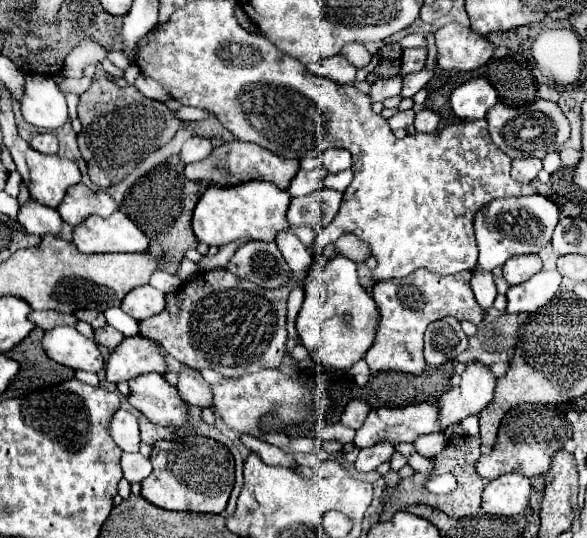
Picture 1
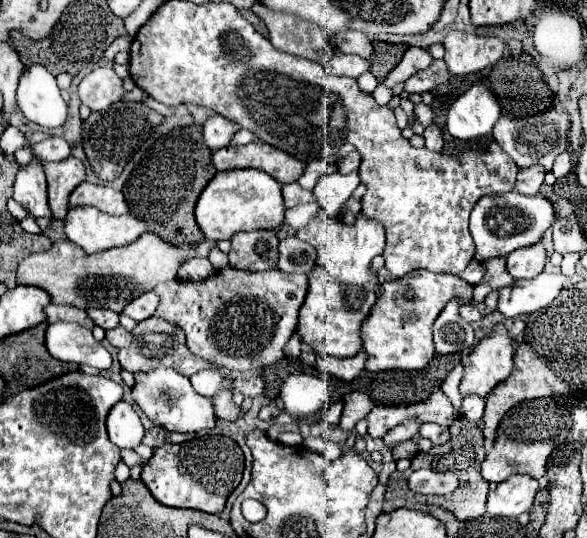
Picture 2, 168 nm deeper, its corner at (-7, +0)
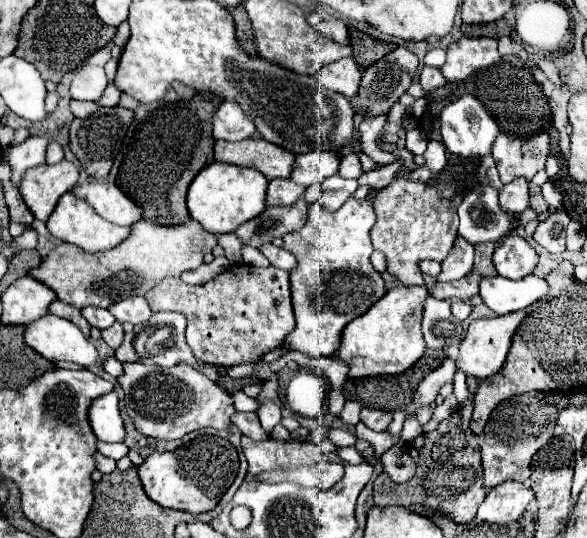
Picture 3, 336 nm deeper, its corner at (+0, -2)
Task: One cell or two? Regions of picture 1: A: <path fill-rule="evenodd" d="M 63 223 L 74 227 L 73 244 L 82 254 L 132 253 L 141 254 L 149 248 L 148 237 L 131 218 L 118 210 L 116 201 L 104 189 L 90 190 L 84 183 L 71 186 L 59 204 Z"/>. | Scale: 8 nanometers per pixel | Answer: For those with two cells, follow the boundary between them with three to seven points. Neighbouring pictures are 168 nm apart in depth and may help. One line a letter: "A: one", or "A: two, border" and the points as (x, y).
A: two, border (118, 210), (108, 217), (92, 214), (74, 227)

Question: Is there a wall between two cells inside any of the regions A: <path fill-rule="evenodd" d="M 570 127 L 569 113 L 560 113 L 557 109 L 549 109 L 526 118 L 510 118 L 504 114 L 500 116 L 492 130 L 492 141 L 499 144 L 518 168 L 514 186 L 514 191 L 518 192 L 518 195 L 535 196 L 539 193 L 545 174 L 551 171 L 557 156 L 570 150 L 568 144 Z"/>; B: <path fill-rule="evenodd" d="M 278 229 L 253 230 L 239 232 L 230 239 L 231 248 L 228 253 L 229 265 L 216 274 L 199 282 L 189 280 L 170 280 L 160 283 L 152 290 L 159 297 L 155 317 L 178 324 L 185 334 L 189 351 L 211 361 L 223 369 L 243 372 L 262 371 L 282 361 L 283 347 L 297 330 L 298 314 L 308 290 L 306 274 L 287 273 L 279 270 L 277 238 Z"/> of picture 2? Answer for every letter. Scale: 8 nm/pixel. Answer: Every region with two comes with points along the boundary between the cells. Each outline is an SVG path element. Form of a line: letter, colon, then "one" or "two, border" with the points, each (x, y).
A: two, border (518, 169), (538, 164), (546, 171)
B: two, border (229, 265), (250, 271), (277, 268)

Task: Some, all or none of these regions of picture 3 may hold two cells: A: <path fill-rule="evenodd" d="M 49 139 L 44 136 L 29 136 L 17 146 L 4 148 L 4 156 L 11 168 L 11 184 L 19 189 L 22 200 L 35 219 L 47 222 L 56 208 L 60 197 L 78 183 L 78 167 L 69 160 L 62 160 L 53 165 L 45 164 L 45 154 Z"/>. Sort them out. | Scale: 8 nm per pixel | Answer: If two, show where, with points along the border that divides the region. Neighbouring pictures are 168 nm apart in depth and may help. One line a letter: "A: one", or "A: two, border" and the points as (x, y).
A: two, border (44, 163), (31, 167), (23, 175), (20, 179), (19, 189)

